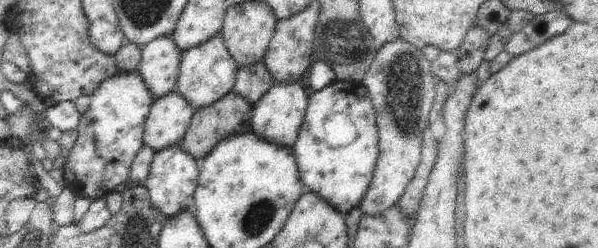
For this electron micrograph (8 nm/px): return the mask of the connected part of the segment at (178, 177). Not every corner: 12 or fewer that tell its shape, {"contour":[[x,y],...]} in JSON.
{"contour":[[183,138],[154,154],[152,206],[165,220],[192,208],[200,167]]}

